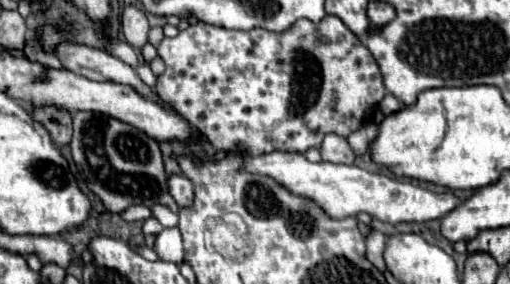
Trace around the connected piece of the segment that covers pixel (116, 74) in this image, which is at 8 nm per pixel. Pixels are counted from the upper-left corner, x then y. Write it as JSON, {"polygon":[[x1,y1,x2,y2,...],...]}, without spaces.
{"polygon":[[65,43,57,47,55,55,65,69,77,75,93,81,113,81,129,85,137,89,137,93,145,93,145,97,153,97,153,101,157,101,157,93,149,85,145,85,129,65,125,65,121,59,107,51,99,51,79,43]]}

